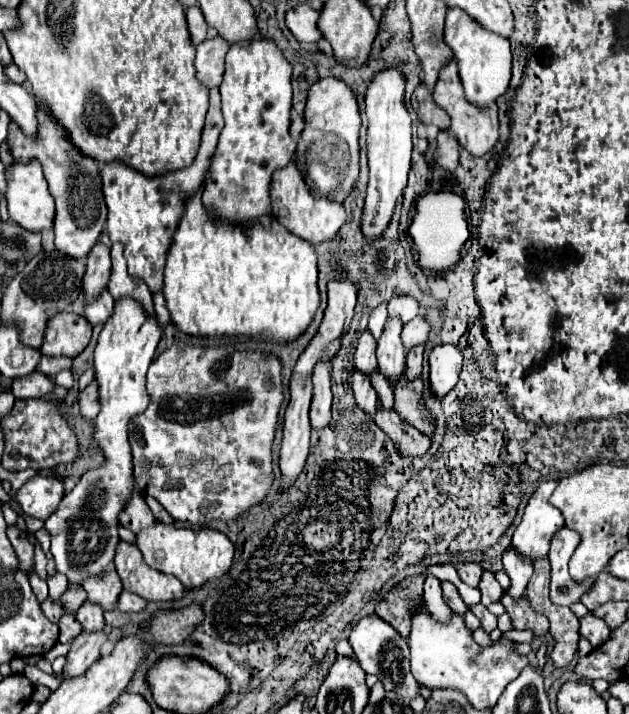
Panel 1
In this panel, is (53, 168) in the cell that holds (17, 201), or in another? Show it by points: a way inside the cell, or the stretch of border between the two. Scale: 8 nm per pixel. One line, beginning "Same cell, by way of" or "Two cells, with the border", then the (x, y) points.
Two cells, with the border (15, 161), (26, 163), (31, 159), (38, 159), (39, 163), (42, 163), (50, 194), (55, 200), (53, 230)

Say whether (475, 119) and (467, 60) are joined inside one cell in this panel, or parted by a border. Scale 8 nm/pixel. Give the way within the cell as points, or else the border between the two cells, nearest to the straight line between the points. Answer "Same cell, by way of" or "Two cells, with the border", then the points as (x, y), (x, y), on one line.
Two cells, with the border (454, 60), (456, 61), (459, 77), (464, 87), (466, 100), (469, 100), (470, 104), (483, 111), (496, 106)

